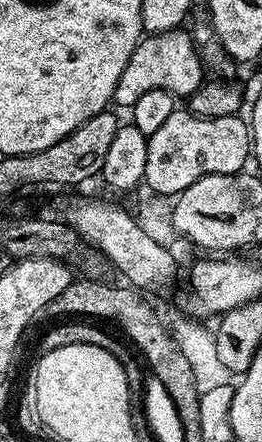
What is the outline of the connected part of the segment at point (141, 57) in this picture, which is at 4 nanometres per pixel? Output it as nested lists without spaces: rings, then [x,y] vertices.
[[[189,30],[147,34],[138,40],[132,57],[128,57],[128,65],[124,65],[124,73],[120,73],[120,81],[116,81],[113,106],[132,109],[136,101],[140,101],[140,97],[152,89],[164,89],[175,97],[189,97],[202,87],[207,78],[205,70],[207,68],[202,61],[202,52]]]

